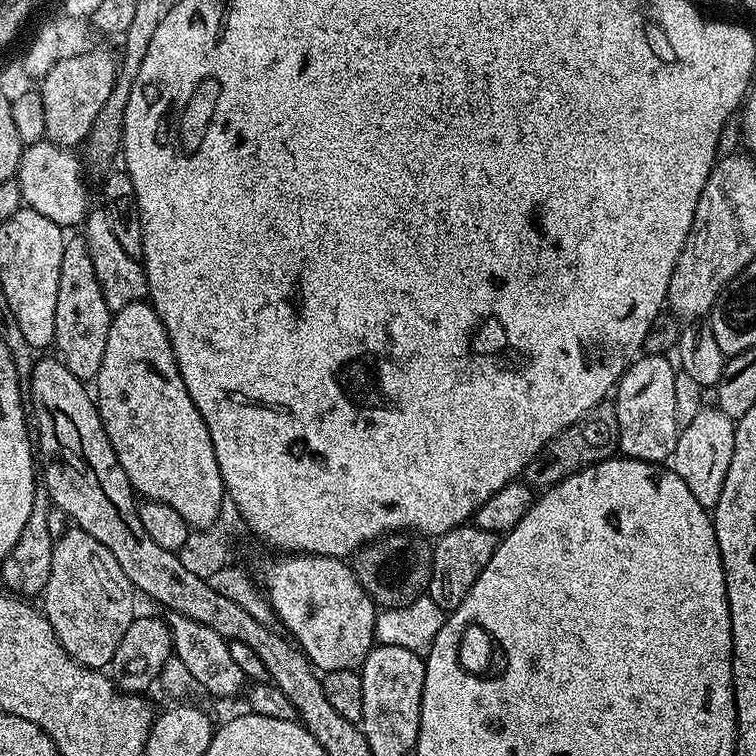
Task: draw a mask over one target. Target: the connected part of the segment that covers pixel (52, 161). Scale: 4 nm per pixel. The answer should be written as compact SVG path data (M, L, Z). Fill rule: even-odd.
M45 138L25 147L14 183L20 187L21 201L27 207L38 210L38 214L50 218L50 222L54 222L58 227L72 230L75 224L76 227L83 225L84 217L90 211L83 171L85 172L85 169L82 167L81 157L73 149L63 148Z

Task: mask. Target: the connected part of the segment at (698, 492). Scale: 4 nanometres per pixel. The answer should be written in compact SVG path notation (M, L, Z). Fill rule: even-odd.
M701 408L700 413L691 420L690 426L680 430L680 436L674 446L674 454L670 457L670 467L703 508L715 509L718 498L722 494L722 486L726 486L726 470L730 470L730 458L734 458L734 434L736 426L720 408Z

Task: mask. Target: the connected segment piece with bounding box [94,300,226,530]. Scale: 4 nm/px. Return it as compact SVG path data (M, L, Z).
M139 300L130 306L122 306L122 310L118 310L113 315L110 322L110 334L106 334L106 354L102 354L102 366L94 381L94 399L106 434L110 438L110 446L114 446L114 454L118 458L122 470L126 470L126 478L132 484L133 493L144 500L153 500L171 506L185 520L189 529L212 527L219 517L222 500L226 495L222 474L218 470L218 458L214 454L214 442L210 442L210 430L206 430L206 422L202 418L198 406L194 406L194 398L190 398L190 390L186 390L186 382L182 382L182 374L178 370L178 362L174 358L174 350L170 346L170 338L166 334L166 326L162 326L162 318L158 318L151 303Z

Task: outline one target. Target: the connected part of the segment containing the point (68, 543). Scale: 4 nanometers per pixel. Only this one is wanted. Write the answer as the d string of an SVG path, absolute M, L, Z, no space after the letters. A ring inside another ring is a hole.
M72 526L53 543L50 578L42 593L42 611L70 658L87 668L107 669L114 658L114 650L118 650L118 642L122 642L122 634L126 634L126 626L130 626L137 615L136 599L138 596L130 578L122 574L122 566L118 566L114 554L110 554L110 550L106 550L98 538L90 538L90 534Z

